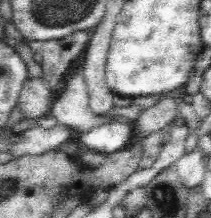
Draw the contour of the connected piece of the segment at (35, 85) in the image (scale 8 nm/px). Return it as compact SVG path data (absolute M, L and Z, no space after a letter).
M31 77L21 89L18 104L25 120L39 122L47 116L55 100L56 96L53 96L43 79Z

